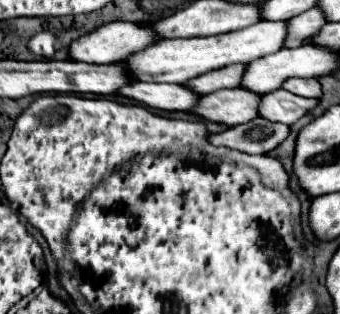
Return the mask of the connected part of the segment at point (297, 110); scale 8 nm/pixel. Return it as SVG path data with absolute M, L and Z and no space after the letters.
M279 88L263 96L263 102L259 106L259 116L271 122L281 122L281 124L291 126L315 106L317 106L317 98L293 96L293 92L285 92L283 88Z

